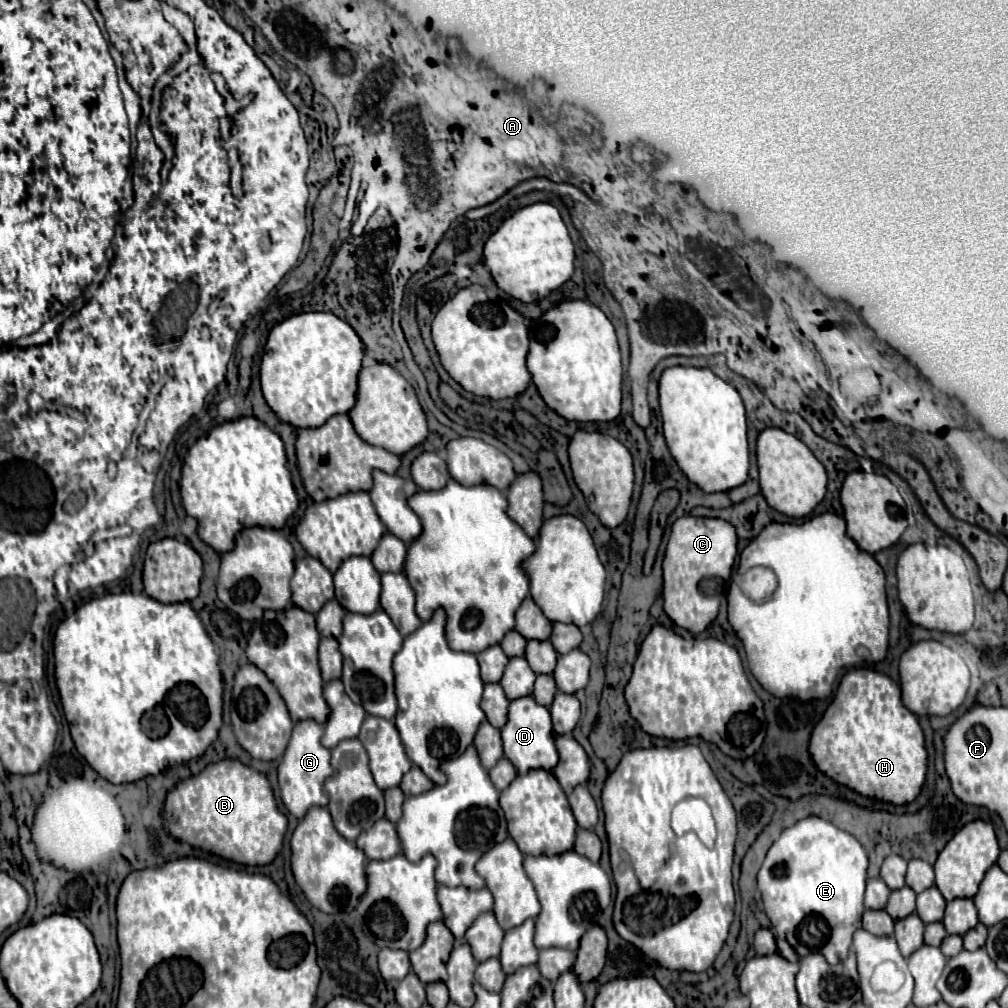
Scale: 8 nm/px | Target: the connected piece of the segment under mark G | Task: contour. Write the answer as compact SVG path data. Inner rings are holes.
M316 721L296 723L292 731L292 739L282 757L282 763L278 765L278 785L280 785L282 803L298 819L302 819L306 811L314 805L320 805L320 807L328 805L324 783L336 773L336 769L330 763L330 749L322 745L322 733L324 733L324 727Z

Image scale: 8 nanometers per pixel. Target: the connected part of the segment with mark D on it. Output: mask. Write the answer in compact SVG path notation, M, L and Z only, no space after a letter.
M534 697L514 699L508 707L508 723L500 729L504 741L504 753L516 767L518 775L528 773L530 769L554 769L558 763L556 737L550 721L550 711L544 705L538 705Z

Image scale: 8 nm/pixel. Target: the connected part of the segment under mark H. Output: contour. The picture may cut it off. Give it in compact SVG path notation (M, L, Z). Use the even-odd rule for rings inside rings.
M854 669L842 677L834 701L826 709L822 721L812 731L810 755L816 767L828 777L832 777L836 783L846 783L846 787L858 791L864 797L880 799L894 805L914 801L926 781L928 753L918 717L904 707L900 687L888 675L882 675L874 669Z

